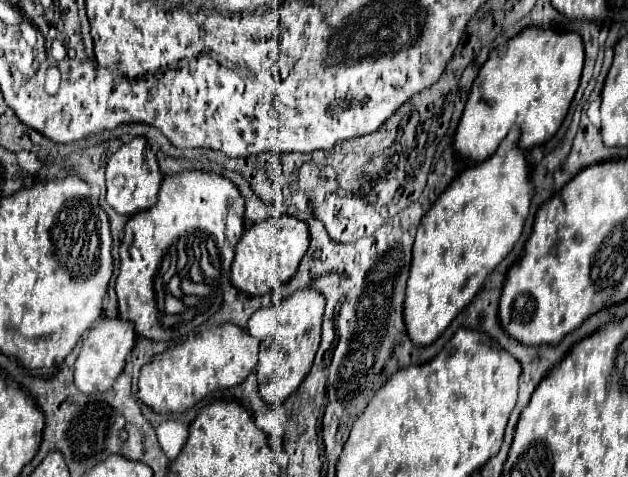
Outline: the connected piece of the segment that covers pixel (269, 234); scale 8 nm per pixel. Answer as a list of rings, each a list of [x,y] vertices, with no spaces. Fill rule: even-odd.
[[[287,214],[271,216],[263,222],[257,222],[243,232],[241,240],[235,246],[231,282],[237,290],[243,290],[247,294],[253,296],[267,294],[293,278],[307,248],[309,248],[309,228],[305,222]]]

